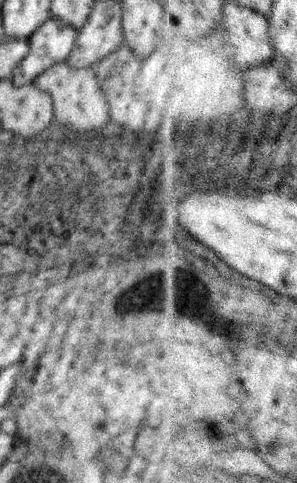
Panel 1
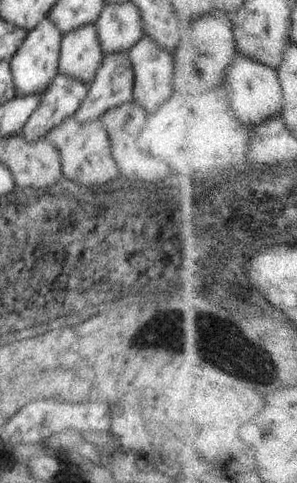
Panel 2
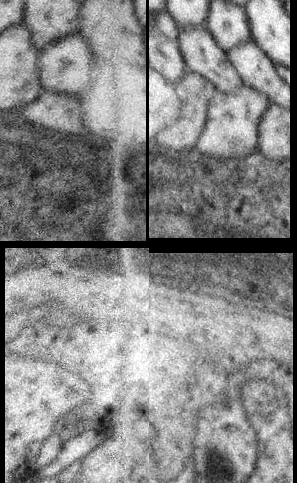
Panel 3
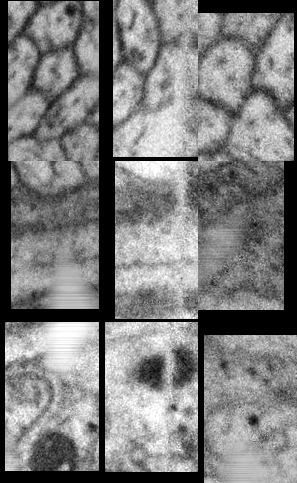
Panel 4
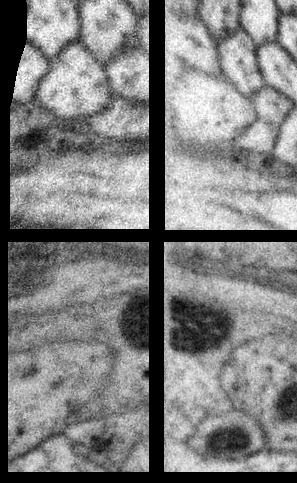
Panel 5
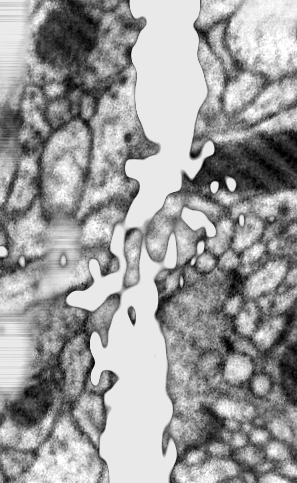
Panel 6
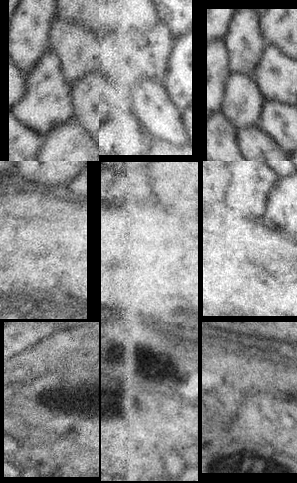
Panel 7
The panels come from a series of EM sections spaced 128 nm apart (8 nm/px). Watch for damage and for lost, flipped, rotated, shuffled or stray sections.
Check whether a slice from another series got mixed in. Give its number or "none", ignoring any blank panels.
6

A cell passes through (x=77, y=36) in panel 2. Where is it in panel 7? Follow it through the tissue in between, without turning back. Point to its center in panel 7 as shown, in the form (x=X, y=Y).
(x=281, y=121)

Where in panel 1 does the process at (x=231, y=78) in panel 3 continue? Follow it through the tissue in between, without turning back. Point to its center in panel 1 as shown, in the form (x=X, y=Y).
(x=102, y=35)

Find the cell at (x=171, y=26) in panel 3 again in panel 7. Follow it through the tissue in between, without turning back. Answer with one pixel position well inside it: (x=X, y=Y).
(x=217, y=138)

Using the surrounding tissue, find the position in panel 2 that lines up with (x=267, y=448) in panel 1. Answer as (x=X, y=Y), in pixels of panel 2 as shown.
(x=289, y=482)

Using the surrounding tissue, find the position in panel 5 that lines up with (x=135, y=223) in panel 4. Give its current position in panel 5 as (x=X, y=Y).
(x=212, y=174)

